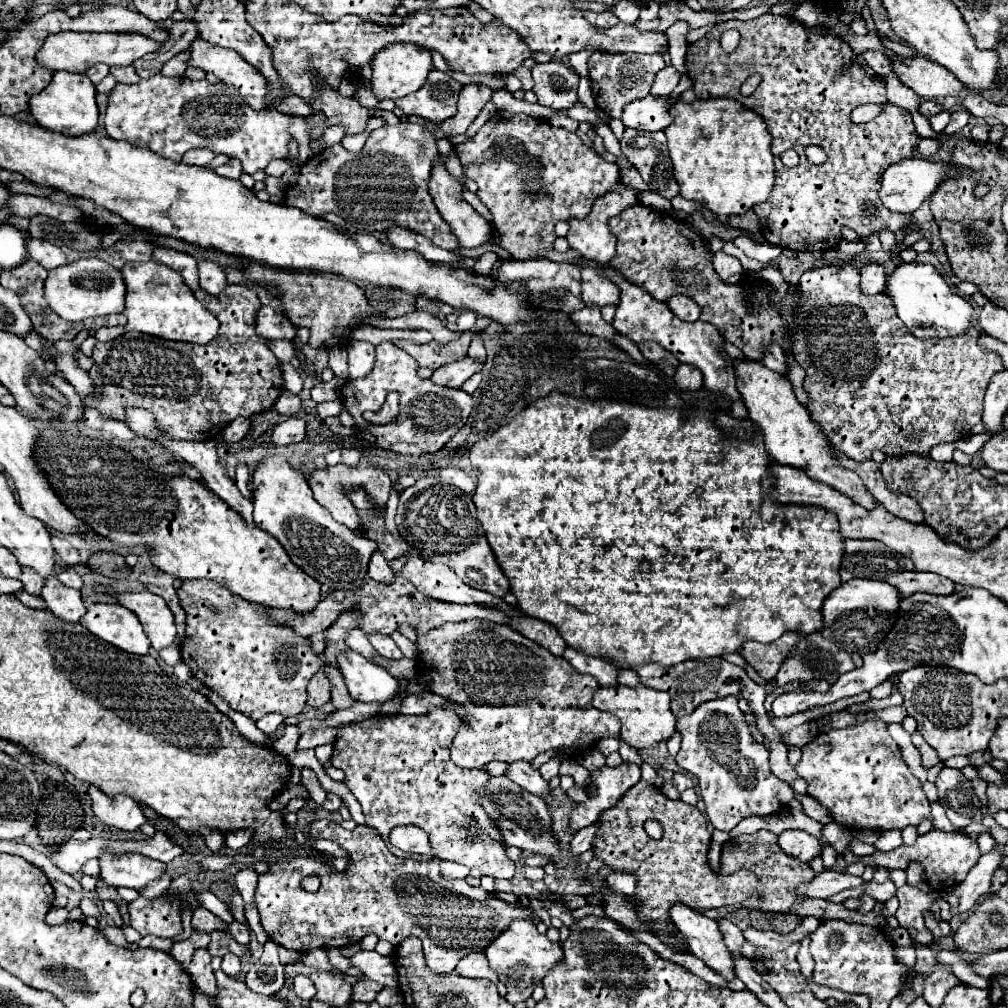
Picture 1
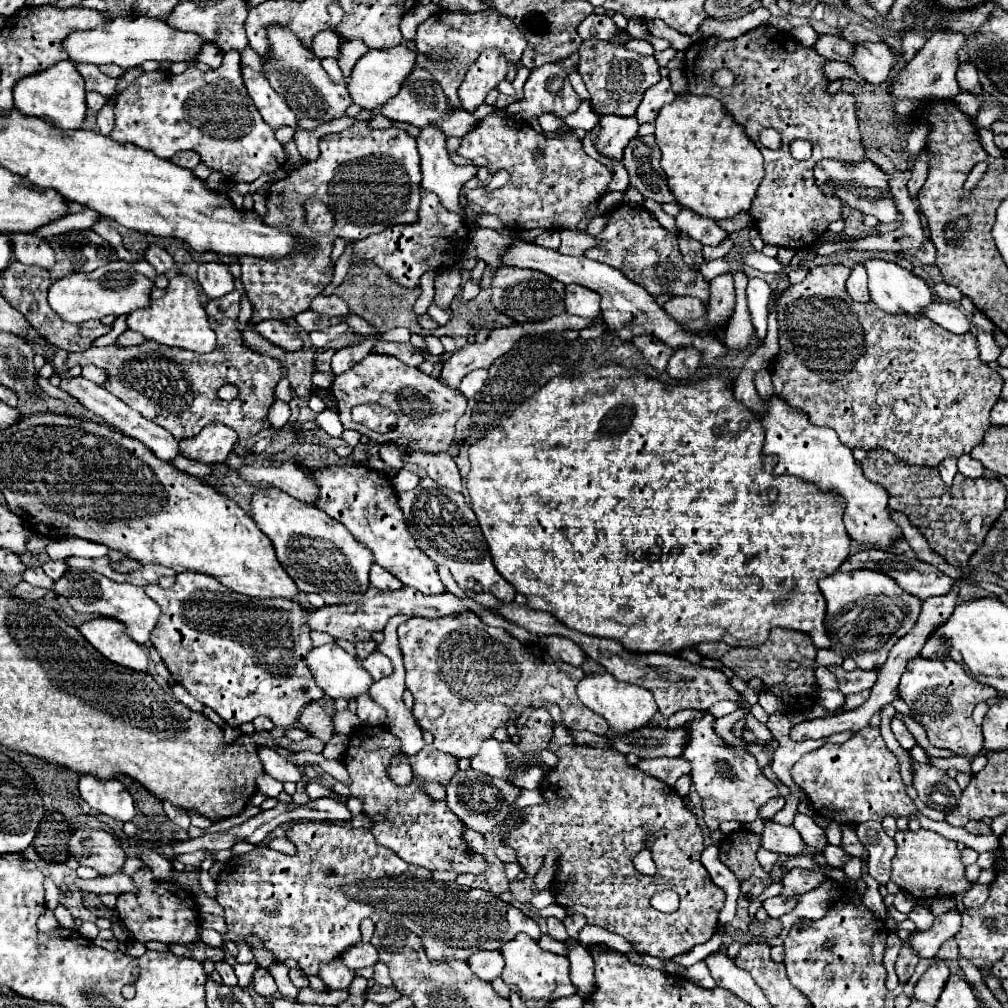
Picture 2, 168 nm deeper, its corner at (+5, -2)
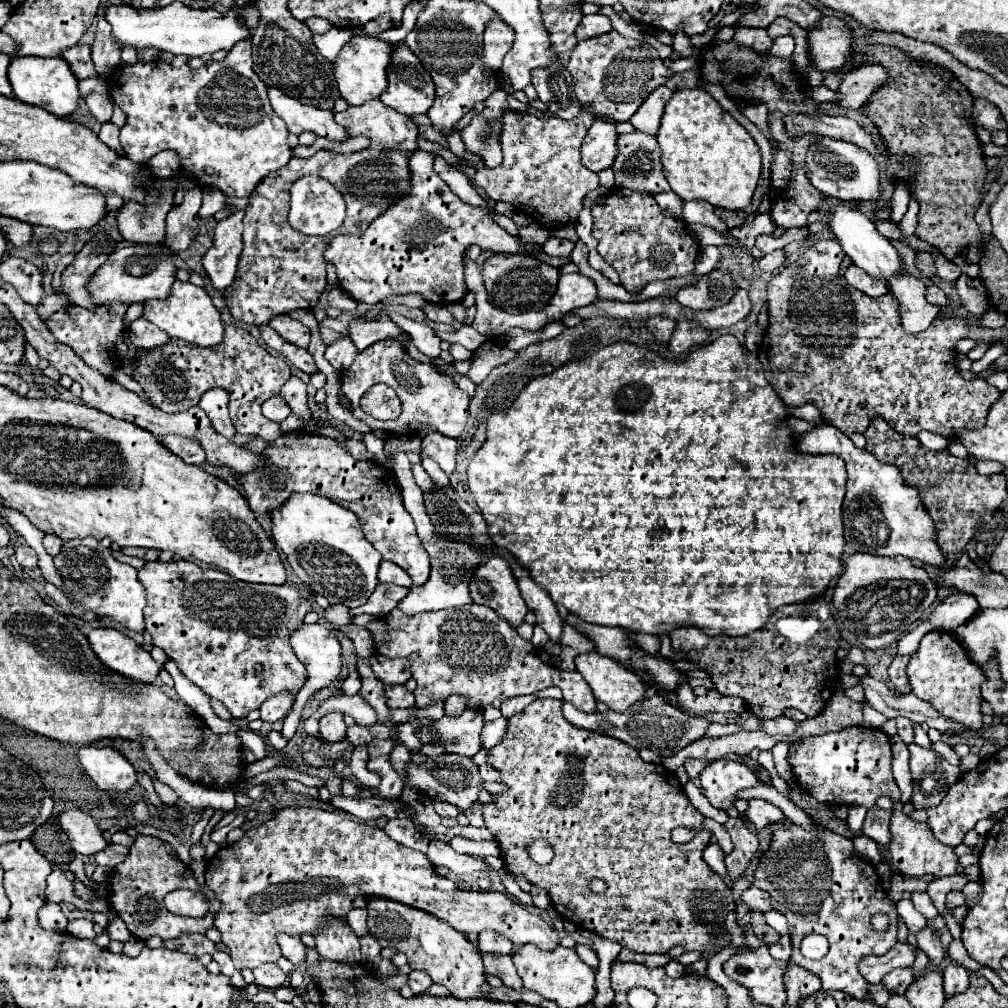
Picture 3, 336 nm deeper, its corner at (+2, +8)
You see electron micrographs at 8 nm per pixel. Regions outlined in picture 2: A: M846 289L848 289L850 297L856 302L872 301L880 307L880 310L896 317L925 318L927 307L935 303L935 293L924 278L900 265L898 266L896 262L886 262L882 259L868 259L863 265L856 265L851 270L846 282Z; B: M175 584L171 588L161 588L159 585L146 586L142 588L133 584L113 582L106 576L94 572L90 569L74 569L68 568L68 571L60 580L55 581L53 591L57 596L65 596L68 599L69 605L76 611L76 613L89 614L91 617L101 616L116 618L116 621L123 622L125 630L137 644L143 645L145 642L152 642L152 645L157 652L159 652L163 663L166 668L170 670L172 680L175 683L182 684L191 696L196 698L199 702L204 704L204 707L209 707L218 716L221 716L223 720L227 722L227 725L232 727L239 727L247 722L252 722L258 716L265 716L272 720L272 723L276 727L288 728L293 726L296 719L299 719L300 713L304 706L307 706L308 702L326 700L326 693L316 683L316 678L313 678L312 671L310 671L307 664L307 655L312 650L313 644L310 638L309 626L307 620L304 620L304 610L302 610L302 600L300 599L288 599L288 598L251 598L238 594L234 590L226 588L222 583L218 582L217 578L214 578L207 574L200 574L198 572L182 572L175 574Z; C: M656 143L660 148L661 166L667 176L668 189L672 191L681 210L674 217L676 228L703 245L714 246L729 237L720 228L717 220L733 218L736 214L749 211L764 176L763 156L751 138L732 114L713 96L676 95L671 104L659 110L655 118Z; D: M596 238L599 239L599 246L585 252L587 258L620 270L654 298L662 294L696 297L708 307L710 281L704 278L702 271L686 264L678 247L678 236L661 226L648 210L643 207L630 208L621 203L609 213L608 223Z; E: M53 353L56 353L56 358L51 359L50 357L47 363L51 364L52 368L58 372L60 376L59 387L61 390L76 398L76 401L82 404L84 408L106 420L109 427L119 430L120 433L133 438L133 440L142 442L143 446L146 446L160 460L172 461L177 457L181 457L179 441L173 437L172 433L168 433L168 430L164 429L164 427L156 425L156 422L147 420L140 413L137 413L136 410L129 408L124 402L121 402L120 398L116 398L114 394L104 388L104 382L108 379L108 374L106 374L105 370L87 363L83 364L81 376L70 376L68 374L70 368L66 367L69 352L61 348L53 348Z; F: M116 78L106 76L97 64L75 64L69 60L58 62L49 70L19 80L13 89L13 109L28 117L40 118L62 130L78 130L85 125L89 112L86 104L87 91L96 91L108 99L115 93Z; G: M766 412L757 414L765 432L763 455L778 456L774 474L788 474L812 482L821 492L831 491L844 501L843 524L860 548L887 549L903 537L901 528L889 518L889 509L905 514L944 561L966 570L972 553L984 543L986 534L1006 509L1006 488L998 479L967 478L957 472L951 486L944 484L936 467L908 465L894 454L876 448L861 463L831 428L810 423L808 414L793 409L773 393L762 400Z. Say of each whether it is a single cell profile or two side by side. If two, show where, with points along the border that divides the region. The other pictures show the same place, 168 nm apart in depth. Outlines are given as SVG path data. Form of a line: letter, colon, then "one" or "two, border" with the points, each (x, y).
A: two, border (863, 264), (867, 274), (867, 288), (871, 300)
B: two, border (144, 588), (160, 609), (157, 621), (149, 634), (150, 640)
C: two, border (682, 207), (692, 209), (716, 221)
D: one
E: two, border (81, 376), (92, 381), (103, 385)
F: two, border (75, 64), (75, 68), (80, 74), (84, 87), (87, 90)
G: two, border (861, 463), (863, 475), (886, 490), (889, 508)

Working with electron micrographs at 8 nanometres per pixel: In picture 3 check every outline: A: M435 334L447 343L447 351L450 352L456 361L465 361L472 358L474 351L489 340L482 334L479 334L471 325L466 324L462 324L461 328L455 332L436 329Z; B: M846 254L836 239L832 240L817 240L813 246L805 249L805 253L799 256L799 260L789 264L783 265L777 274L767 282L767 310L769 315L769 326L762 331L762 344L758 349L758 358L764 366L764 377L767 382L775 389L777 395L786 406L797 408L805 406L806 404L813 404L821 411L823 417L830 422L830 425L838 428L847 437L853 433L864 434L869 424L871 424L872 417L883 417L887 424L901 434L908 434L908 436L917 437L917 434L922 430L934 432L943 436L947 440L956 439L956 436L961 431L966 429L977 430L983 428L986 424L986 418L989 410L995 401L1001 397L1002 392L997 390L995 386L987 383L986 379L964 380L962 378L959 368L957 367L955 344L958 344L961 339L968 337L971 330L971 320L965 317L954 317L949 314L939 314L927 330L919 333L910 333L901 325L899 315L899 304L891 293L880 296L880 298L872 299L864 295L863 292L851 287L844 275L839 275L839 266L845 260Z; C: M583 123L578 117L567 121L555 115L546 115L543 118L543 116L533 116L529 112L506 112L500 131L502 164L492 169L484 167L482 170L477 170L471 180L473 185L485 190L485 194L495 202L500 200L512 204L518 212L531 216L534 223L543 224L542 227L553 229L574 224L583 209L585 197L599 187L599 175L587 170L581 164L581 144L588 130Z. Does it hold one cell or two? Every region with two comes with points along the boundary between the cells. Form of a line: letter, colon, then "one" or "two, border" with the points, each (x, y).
A: two, border (448, 346), (457, 342), (472, 353)
B: one
C: one

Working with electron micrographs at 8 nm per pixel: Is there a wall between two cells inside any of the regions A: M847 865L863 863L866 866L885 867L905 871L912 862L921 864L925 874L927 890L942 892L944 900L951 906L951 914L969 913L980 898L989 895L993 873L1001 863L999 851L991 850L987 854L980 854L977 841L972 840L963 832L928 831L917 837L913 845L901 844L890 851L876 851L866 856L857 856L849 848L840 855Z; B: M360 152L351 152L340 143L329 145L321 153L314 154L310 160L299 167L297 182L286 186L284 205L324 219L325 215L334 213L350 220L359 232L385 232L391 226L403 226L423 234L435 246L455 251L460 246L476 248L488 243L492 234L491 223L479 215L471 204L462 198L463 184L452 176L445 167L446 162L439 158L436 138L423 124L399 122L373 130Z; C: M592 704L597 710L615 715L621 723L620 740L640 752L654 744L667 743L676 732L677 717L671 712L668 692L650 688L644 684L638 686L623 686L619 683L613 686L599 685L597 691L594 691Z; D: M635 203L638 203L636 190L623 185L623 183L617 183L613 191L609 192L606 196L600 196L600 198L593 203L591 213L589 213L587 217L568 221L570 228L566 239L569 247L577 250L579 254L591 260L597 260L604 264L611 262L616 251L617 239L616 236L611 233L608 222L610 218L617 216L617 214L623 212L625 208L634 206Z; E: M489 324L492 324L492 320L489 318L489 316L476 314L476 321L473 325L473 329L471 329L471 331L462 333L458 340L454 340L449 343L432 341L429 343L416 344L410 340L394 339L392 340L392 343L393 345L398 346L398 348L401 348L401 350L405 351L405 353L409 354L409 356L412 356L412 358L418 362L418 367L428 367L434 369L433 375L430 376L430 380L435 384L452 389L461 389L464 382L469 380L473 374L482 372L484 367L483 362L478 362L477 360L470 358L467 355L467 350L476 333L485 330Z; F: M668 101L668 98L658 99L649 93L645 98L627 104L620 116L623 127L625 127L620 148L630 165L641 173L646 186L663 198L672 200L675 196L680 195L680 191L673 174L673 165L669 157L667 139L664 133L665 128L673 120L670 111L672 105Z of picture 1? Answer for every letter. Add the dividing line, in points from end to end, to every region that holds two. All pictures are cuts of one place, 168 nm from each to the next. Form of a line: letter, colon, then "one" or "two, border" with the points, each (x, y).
A: two, border (982, 855), (959, 883), (948, 886), (942, 892)
B: two, border (438, 156), (431, 166), (427, 190), (434, 206), (442, 219), (451, 228), (460, 245)
C: one
D: one
E: two, border (466, 355), (450, 362), (434, 369)
F: two, border (625, 129), (644, 130), (663, 131)

